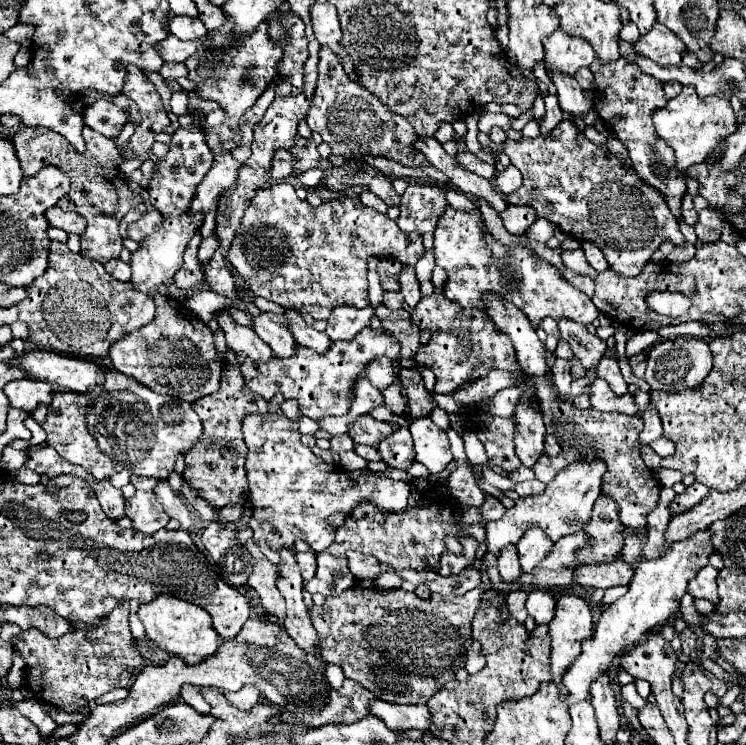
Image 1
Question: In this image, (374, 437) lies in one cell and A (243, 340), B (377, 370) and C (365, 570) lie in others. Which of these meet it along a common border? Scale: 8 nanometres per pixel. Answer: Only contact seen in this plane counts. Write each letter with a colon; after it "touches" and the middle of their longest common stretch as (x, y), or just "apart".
A: apart
B: apart
C: apart

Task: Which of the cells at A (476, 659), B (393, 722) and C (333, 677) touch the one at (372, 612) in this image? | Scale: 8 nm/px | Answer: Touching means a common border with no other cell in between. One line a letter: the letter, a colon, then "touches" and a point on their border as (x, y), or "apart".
A: touches (466, 654)
B: touches (399, 704)
C: touches (340, 666)

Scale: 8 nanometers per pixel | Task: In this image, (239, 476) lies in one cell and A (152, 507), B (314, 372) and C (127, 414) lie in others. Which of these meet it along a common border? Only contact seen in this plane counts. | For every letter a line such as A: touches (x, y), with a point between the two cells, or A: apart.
A: apart
B: touches (249, 387)
C: touches (201, 425)

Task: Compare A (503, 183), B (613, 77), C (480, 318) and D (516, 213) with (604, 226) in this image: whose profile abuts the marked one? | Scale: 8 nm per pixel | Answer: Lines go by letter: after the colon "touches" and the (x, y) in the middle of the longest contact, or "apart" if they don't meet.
A: touches (521, 177)
B: touches (657, 189)
C: apart
D: touches (525, 205)

